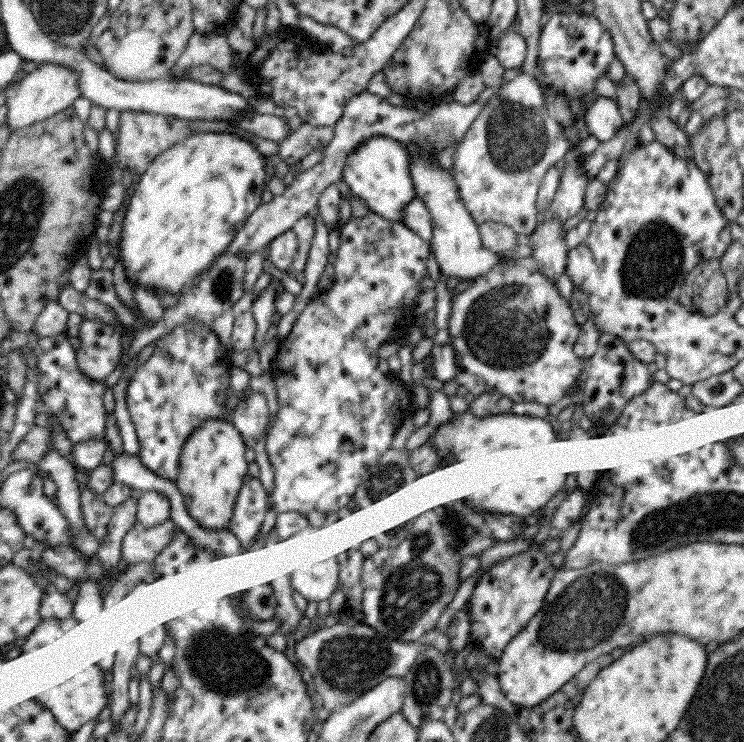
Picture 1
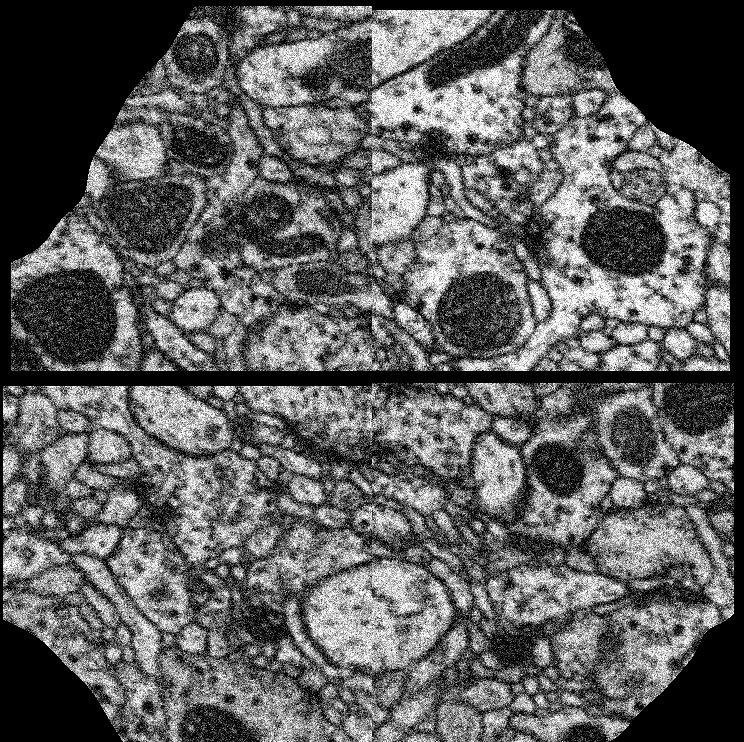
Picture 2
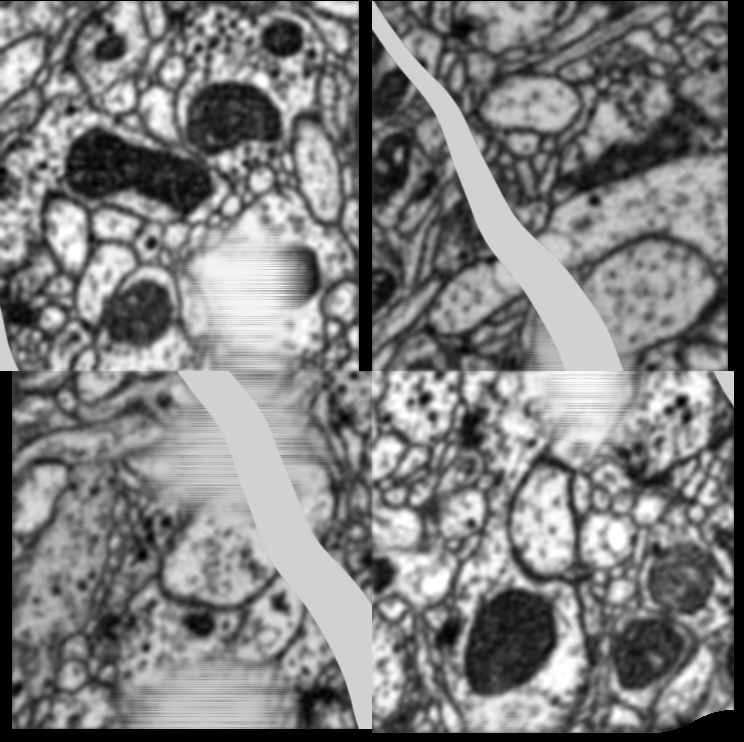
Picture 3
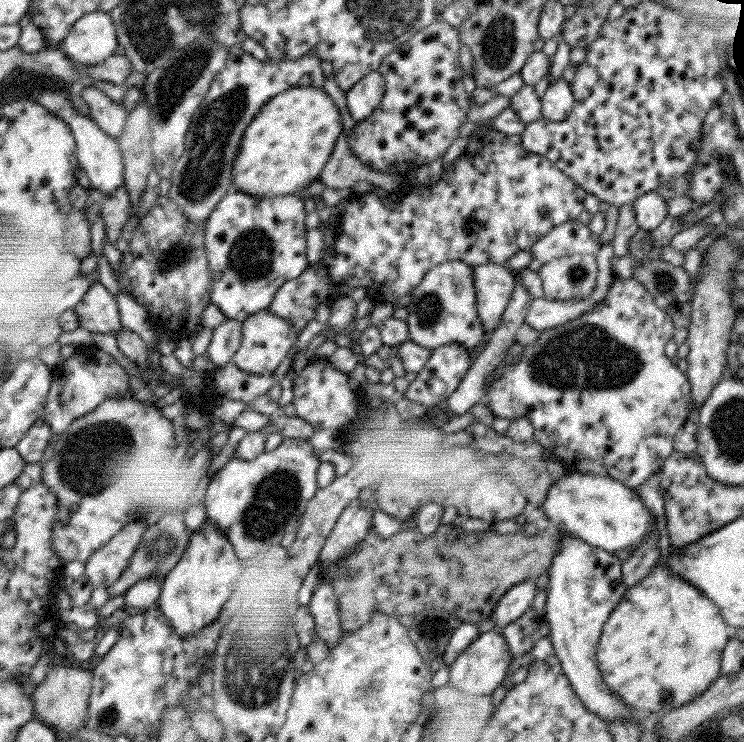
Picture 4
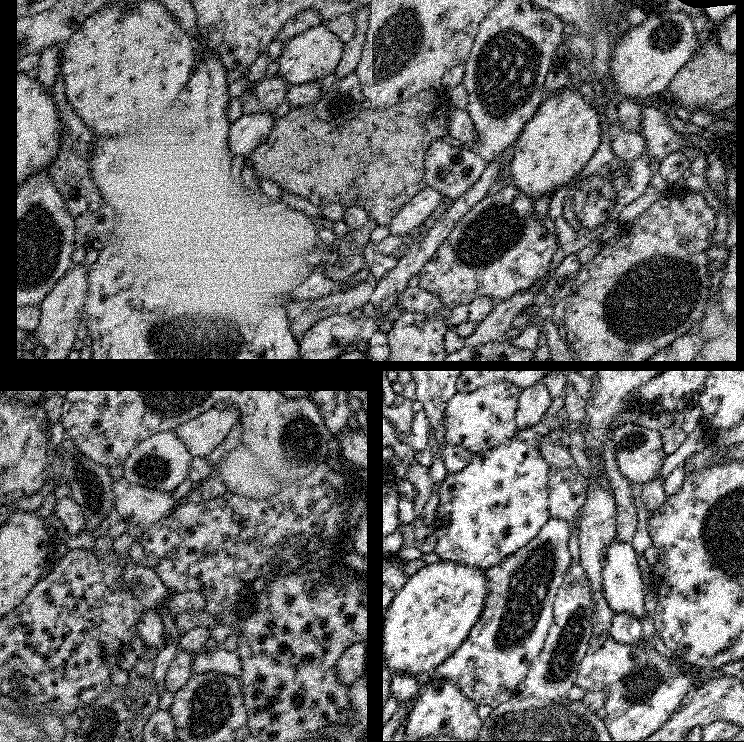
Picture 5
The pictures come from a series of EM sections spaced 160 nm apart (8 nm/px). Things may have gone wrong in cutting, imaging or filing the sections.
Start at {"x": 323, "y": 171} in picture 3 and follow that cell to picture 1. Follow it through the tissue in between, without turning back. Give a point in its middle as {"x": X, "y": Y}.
{"x": 616, "y": 4}

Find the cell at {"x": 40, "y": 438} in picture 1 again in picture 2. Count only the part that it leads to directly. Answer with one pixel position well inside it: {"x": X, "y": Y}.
{"x": 64, "y": 580}

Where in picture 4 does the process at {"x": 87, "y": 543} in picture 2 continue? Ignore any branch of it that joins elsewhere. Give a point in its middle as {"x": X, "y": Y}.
{"x": 3, "y": 471}

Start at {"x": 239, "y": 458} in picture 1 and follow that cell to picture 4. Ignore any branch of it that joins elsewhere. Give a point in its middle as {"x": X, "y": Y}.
{"x": 191, "y": 595}

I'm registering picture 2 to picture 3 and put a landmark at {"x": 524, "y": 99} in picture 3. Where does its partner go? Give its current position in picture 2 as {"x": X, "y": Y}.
{"x": 397, "y": 197}

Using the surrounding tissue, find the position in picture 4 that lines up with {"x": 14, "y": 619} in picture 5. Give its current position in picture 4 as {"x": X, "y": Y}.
{"x": 703, "y": 113}

